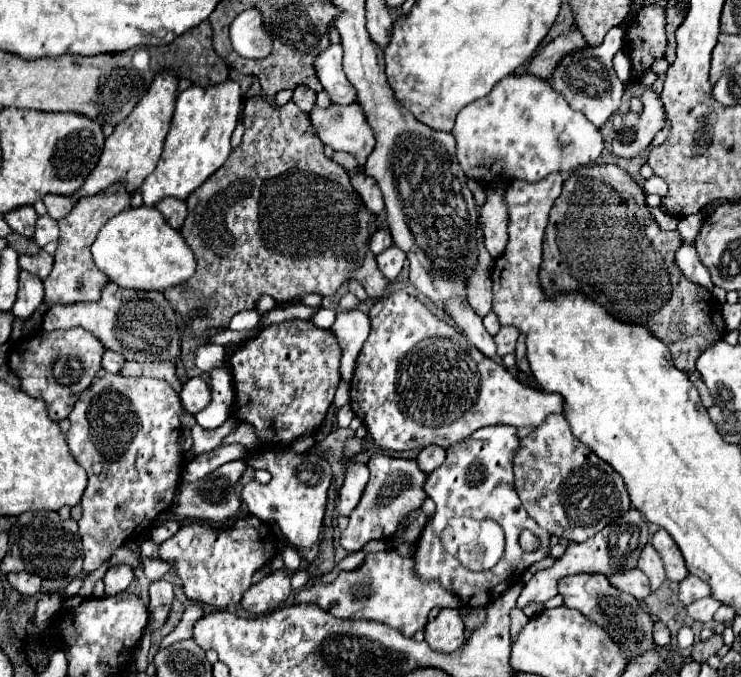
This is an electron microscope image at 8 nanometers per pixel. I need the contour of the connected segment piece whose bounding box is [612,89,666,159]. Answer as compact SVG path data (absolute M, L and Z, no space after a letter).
M646 89L640 95L640 101L644 109L640 113L626 111L622 115L622 129L614 135L612 153L618 157L640 157L652 143L654 135L664 127L666 117L658 93L654 89Z

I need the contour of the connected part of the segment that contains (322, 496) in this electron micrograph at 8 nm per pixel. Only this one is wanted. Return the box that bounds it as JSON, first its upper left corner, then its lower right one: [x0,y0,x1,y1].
[242,447,332,549]

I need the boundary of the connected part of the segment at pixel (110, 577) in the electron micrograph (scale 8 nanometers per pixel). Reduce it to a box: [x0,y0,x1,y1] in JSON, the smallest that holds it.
[104,565,134,595]

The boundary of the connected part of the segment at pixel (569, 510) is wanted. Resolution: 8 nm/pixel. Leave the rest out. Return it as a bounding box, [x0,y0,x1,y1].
[512,413,630,543]

